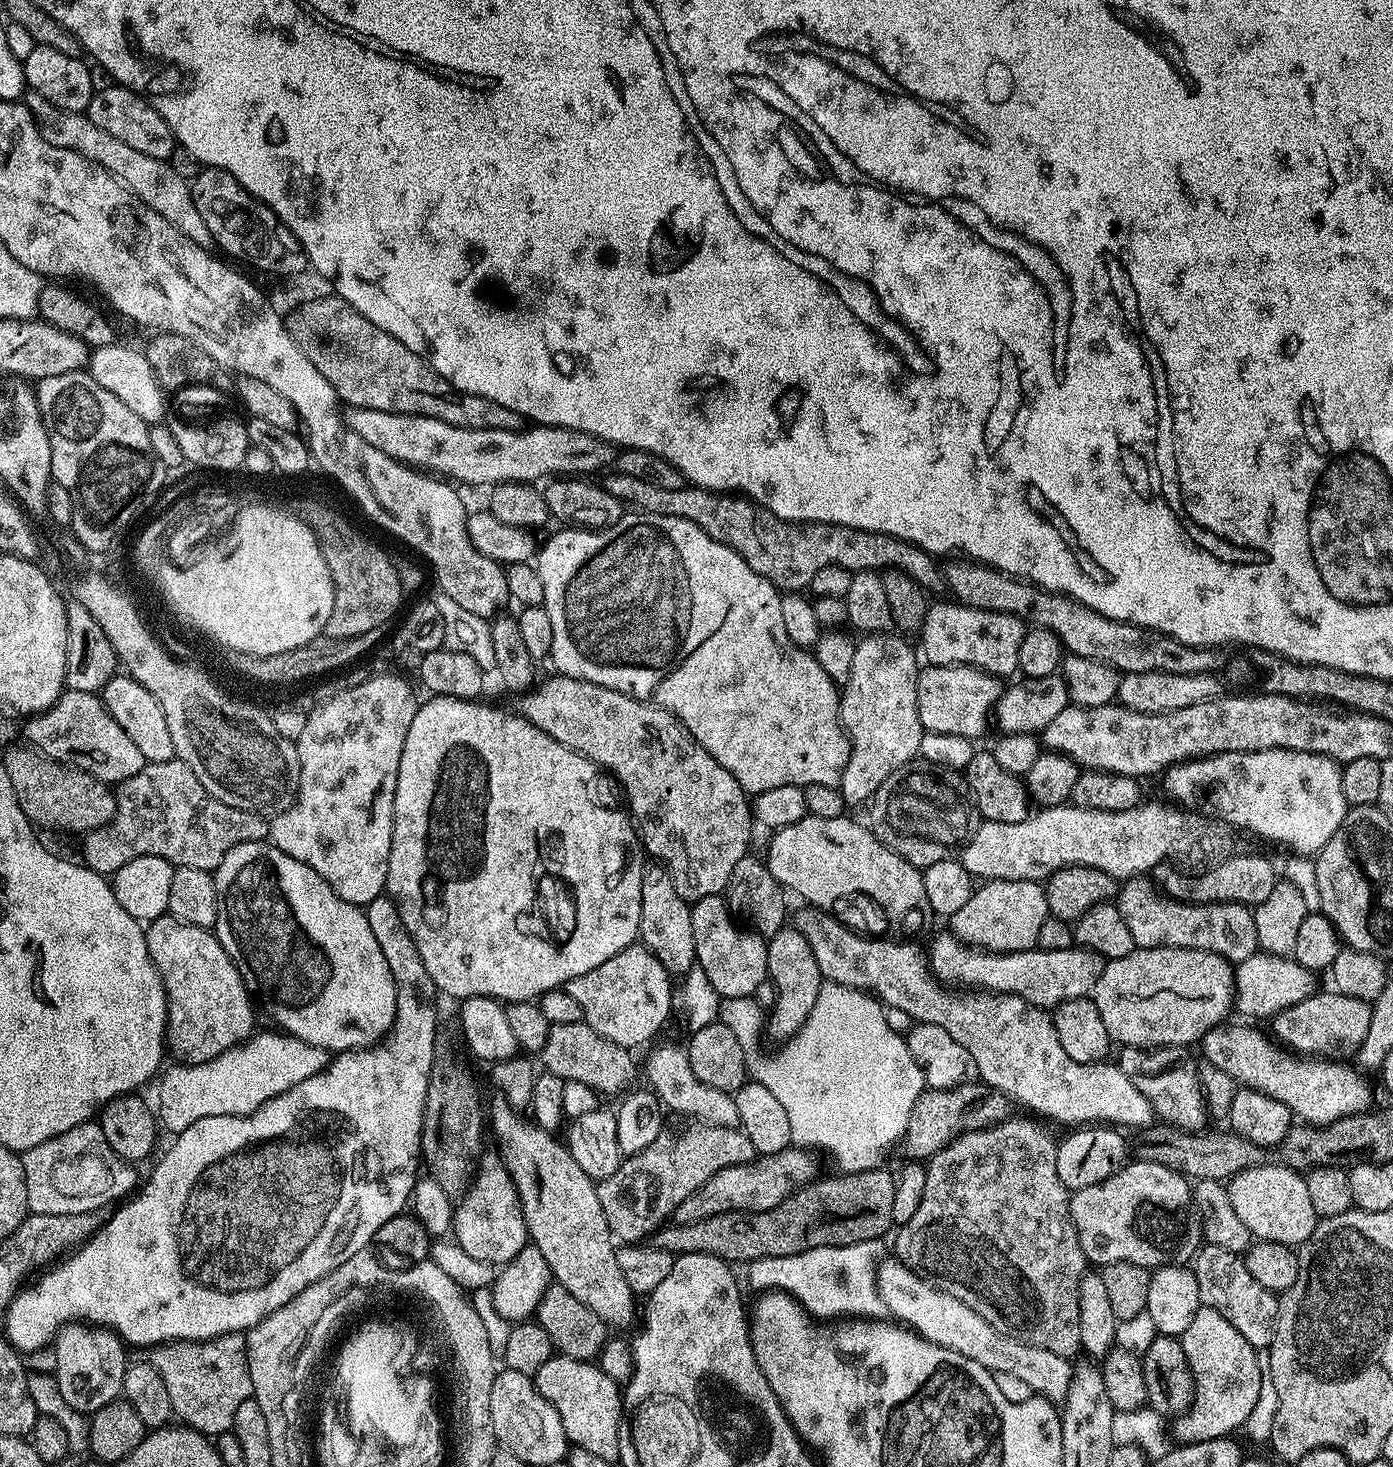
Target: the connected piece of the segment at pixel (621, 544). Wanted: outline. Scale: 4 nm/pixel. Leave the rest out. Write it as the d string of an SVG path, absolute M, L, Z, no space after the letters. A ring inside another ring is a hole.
M639 510L629 511L621 516L617 524L612 524L608 528L599 530L576 530L573 536L568 536L564 540L564 548L552 548L549 552L544 552L535 557L534 567L536 573L540 576L542 582L542 590L544 591L544 602L542 607L546 610L546 614L550 614L550 630L552 631L552 650L550 653L550 661L557 673L570 678L578 678L586 682L594 682L598 686L606 686L610 690L618 690L627 696L633 696L635 700L651 702L657 708L664 708L671 716L675 716L677 720L683 724L684 729L693 736L702 747L711 754L719 764L726 770L730 770L730 774L734 774L734 778L740 783L745 793L755 794L757 792L765 792L774 786L782 786L783 784L821 784L822 786L837 787L840 782L840 774L844 770L844 763L848 760L850 751L850 741L840 726L840 697L838 695L838 686L830 679L822 666L815 660L813 653L806 648L799 648L794 642L790 642L790 634L786 634L786 630L780 621L780 597L781 593L768 581L764 576L760 576L754 570L750 570L750 566L737 552L730 546L726 546L722 542L712 540L710 534L703 532L698 526L694 526L694 522L686 522L682 518L674 518L673 516L663 516L662 514L650 514L649 512L641 512Z

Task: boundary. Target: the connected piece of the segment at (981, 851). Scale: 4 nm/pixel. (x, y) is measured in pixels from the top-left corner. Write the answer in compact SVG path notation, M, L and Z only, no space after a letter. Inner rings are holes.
M1065 802L1052 808L1040 808L1037 816L1035 813L1022 822L984 820L981 828L967 837L964 853L959 853L958 859L972 877L984 882L1040 882L1069 864L1097 868L1113 880L1123 882L1150 871L1167 856L1173 856L1180 864L1200 864L1203 860L1215 861L1229 855L1227 824L1168 804L1141 802L1130 810L1094 810Z

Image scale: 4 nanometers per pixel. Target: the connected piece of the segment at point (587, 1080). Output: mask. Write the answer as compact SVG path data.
M570 1022L569 1024L554 1024L549 1027L546 1034L546 1046L538 1053L543 1071L565 1082L573 1080L590 1086L598 1094L604 1092L623 1093L638 1076L638 1064L632 1061L633 1053L629 1049L618 1046L602 1034L583 1022Z

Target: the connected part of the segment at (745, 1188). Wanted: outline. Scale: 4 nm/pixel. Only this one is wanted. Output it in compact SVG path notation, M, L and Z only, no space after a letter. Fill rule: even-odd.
M789 1146L773 1156L757 1155L745 1163L718 1170L677 1206L675 1223L698 1222L723 1212L761 1212L778 1206L794 1191L792 1180L808 1182L813 1179L812 1160L807 1155L811 1156L803 1147Z

